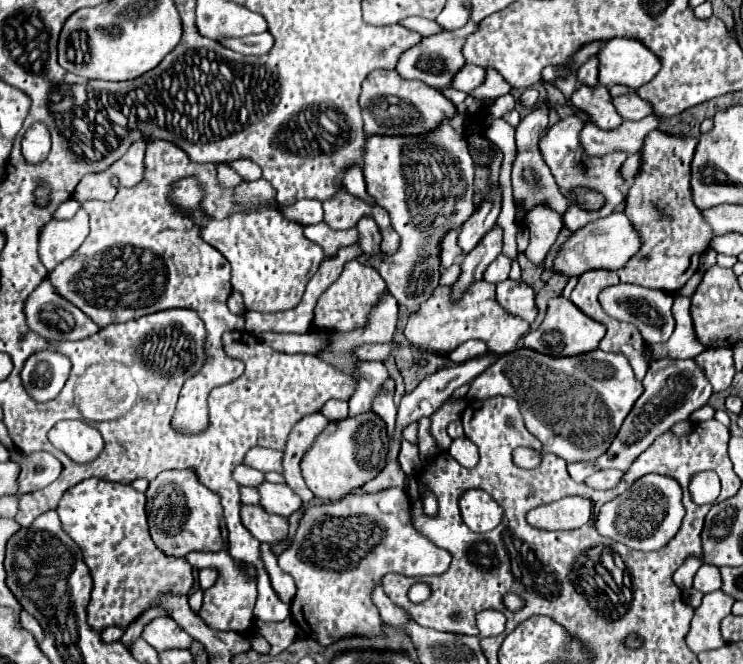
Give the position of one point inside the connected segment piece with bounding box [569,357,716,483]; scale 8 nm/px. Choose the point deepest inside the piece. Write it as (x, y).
(674, 388)

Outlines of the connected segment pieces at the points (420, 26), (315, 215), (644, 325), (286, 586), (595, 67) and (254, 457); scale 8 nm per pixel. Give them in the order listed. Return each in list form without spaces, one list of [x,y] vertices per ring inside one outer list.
[[[409,17],[401,25],[409,27],[409,29],[415,29],[421,35],[433,35],[433,33],[445,31],[437,21],[429,21],[429,19],[423,19],[423,17]]]
[[[303,199],[303,201],[297,201],[293,207],[285,207],[281,209],[281,213],[299,223],[299,225],[313,225],[313,223],[319,223],[323,221],[323,209],[321,209],[321,201],[315,201],[315,199]]]
[[[613,285],[599,294],[599,302],[602,308],[615,319],[637,325],[643,341],[647,344],[665,343],[673,333],[675,327],[675,319],[671,315],[673,295],[667,295],[665,291],[651,291],[639,285]]]
[[[261,545],[261,555],[263,555],[263,563],[265,563],[267,573],[271,577],[271,585],[275,589],[275,593],[289,605],[291,599],[295,597],[293,579],[285,571],[281,571],[281,567],[277,565],[277,557],[271,553],[271,545]]]
[[[593,55],[591,59],[587,59],[579,69],[577,69],[577,81],[579,83],[587,83],[587,85],[597,85],[599,83],[599,59],[597,55]]]
[[[255,447],[247,453],[245,457],[245,463],[267,473],[267,471],[277,471],[277,473],[283,473],[283,455],[281,451],[275,451],[275,449],[263,449],[263,447]]]

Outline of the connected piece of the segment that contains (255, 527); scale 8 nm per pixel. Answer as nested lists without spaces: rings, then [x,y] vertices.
[[[243,505],[241,519],[243,525],[251,531],[251,535],[261,543],[279,543],[289,533],[289,521],[285,517],[267,513],[263,507]]]

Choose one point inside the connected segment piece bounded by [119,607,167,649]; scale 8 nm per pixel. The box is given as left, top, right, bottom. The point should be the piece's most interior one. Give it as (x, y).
(133, 633)

